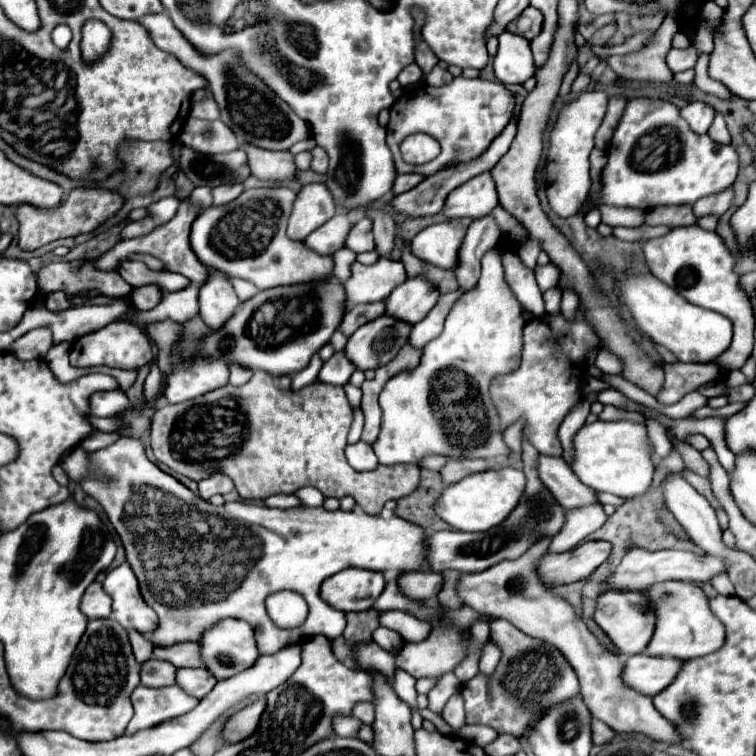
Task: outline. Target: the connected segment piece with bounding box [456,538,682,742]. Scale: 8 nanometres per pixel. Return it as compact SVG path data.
M544 538L536 542L532 550L528 550L528 554L524 554L518 560L500 562L484 572L462 574L456 582L458 596L466 606L474 608L476 612L488 614L492 618L504 618L512 622L518 630L534 638L540 638L548 644L554 644L558 650L562 650L562 654L568 658L570 666L578 674L580 692L590 714L602 720L604 724L608 724L612 730L640 732L660 742L682 742L674 726L656 712L650 696L630 690L620 682L624 660L620 660L612 652L606 652L600 646L600 642L588 632L580 616L574 614L572 606L538 582L534 566L536 566L536 560L546 554L548 544L550 544L550 538Z

